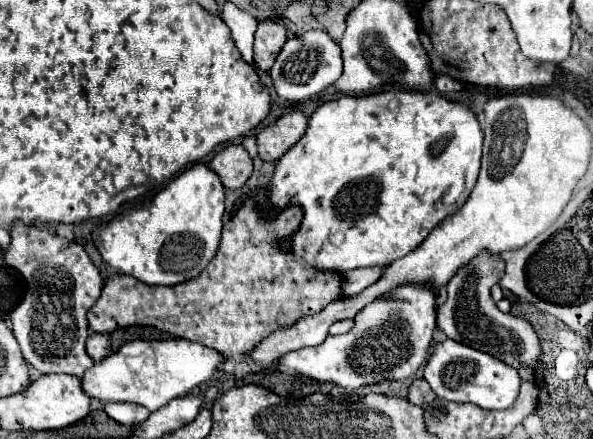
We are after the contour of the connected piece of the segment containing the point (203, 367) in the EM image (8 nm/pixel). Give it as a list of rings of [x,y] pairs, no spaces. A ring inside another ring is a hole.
[[[186,339],[132,341],[100,363],[94,363],[82,377],[82,391],[102,403],[138,403],[148,411],[156,411],[168,401],[184,397],[196,385],[208,381],[212,373],[216,373],[216,365],[220,363],[220,353]]]

